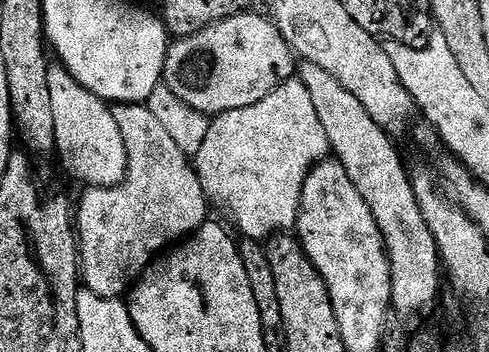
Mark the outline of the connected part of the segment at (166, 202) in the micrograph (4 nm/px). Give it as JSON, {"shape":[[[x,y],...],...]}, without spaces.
{"shape":[[[147,104],[139,105],[116,105],[112,109],[112,115],[116,120],[118,131],[122,133],[122,143],[126,147],[126,175],[123,181],[118,185],[111,185],[108,189],[97,189],[95,187],[85,188],[84,194],[80,197],[80,206],[74,209],[74,228],[78,234],[78,273],[82,278],[83,288],[94,291],[94,295],[98,295],[102,299],[120,299],[131,290],[135,280],[169,247],[189,238],[205,221],[209,220],[210,202],[204,193],[204,188],[200,182],[200,176],[196,173],[195,164],[190,157],[183,153],[178,144],[174,143],[173,137],[169,136],[169,132],[158,123],[156,116],[152,115],[148,110]]]}

